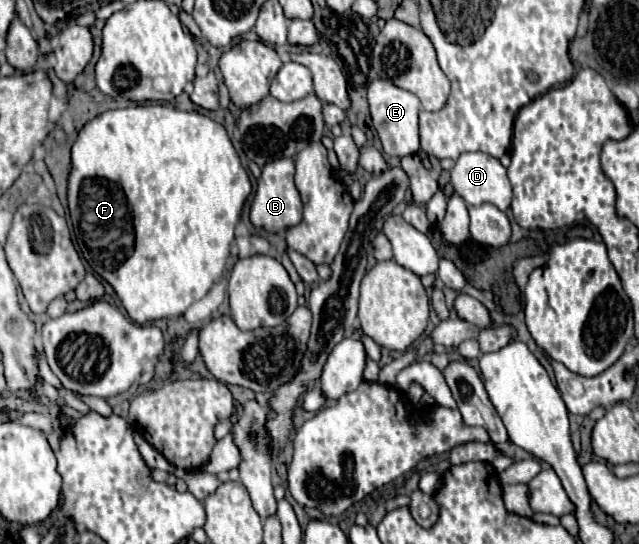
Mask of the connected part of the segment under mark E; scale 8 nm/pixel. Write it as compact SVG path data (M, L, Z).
M376 78L368 86L368 104L370 104L372 122L380 136L380 142L384 146L384 152L390 156L398 156L398 158L402 158L406 154L416 154L416 150L420 148L420 140L418 140L420 100L412 92L402 90L382 78Z

